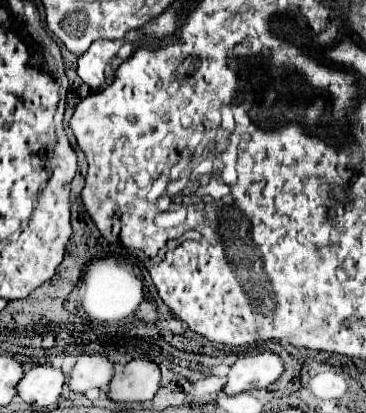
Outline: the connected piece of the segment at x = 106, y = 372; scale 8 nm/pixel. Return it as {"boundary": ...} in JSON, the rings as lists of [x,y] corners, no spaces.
{"boundary":[[[80,355],[70,377],[68,387],[76,393],[84,393],[88,389],[104,389],[112,377],[112,363],[102,355]]]}

